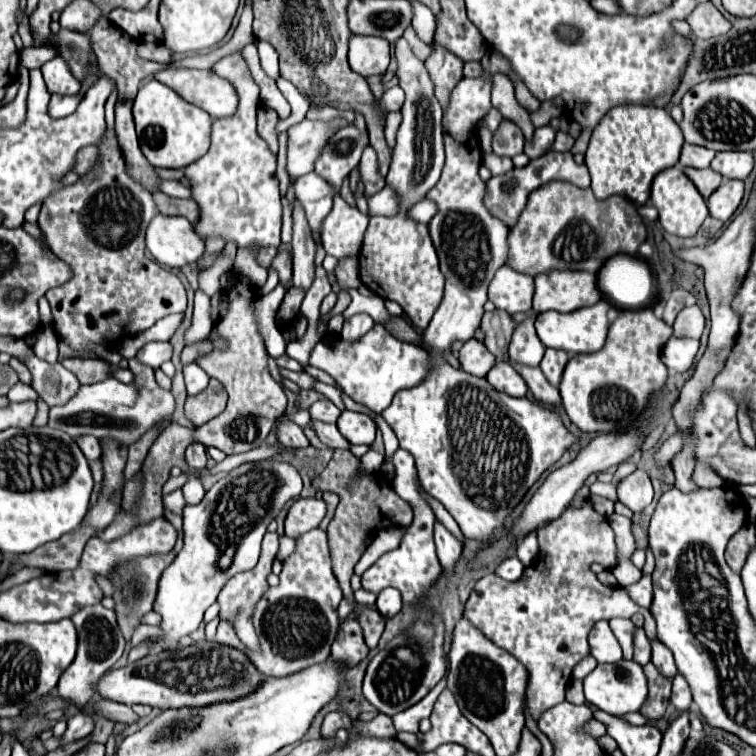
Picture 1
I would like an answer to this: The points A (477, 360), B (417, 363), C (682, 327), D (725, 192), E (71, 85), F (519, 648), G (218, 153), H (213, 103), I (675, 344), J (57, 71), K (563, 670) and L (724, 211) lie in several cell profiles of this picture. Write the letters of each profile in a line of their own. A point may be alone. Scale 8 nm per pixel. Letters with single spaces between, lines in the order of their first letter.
A
B
C
D L
E J
F K
G
H
I

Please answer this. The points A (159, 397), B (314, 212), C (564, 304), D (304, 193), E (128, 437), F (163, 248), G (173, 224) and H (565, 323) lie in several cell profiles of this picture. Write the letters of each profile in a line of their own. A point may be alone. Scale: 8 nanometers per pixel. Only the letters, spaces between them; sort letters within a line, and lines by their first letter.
A E
B D
C
F G
H

